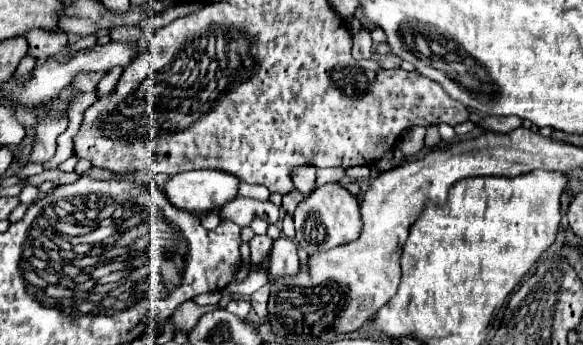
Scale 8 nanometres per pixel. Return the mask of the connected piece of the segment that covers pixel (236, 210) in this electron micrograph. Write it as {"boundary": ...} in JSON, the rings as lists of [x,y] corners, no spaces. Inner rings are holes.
{"boundary":[[[236,197],[230,203],[226,203],[218,215],[222,219],[234,221],[240,227],[250,225],[250,221],[254,217],[266,219],[268,223],[276,223],[278,221],[278,207],[270,201],[256,201],[256,199],[248,199],[248,197]]]}

